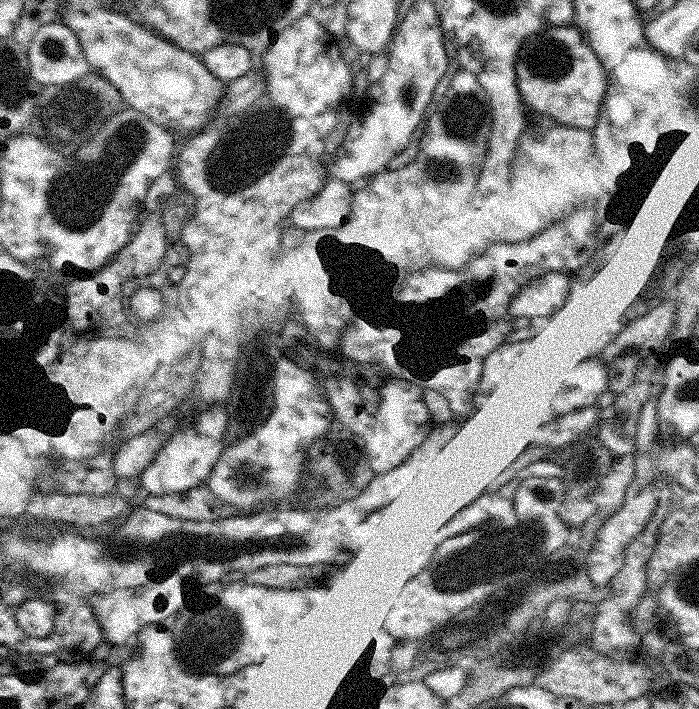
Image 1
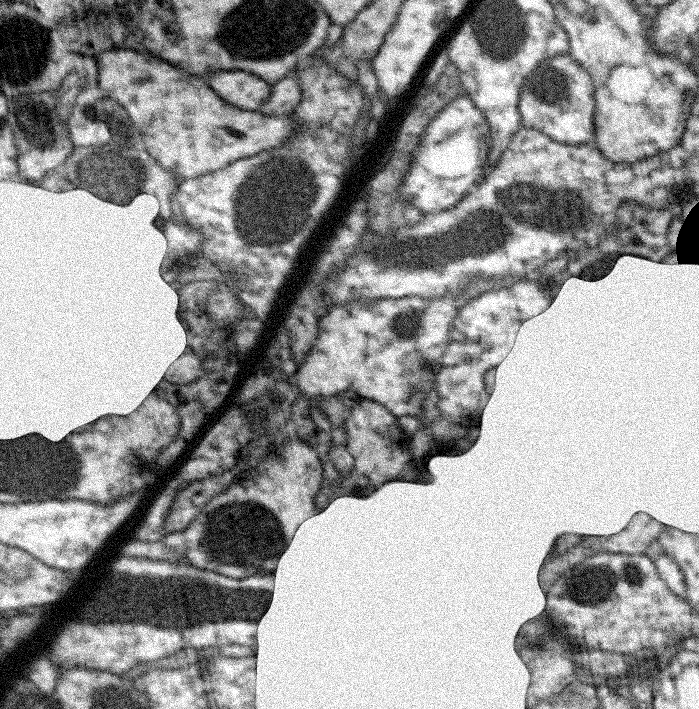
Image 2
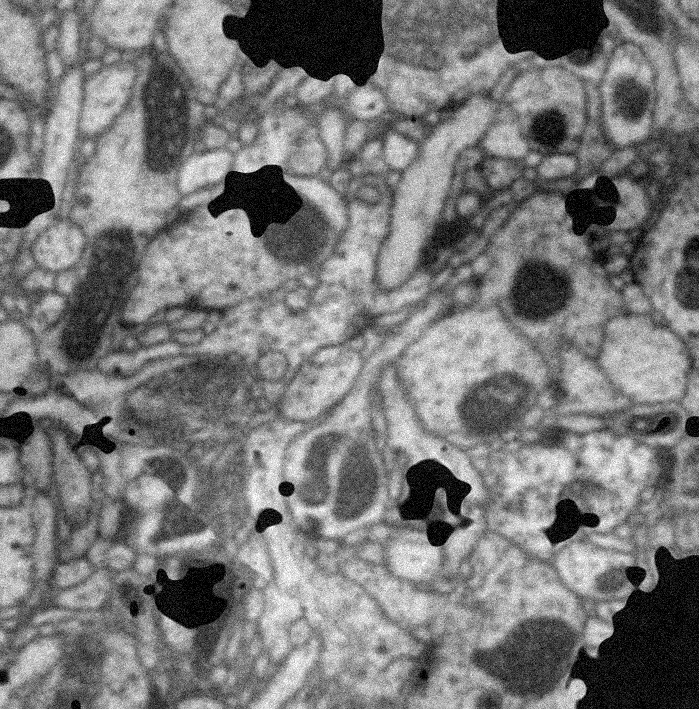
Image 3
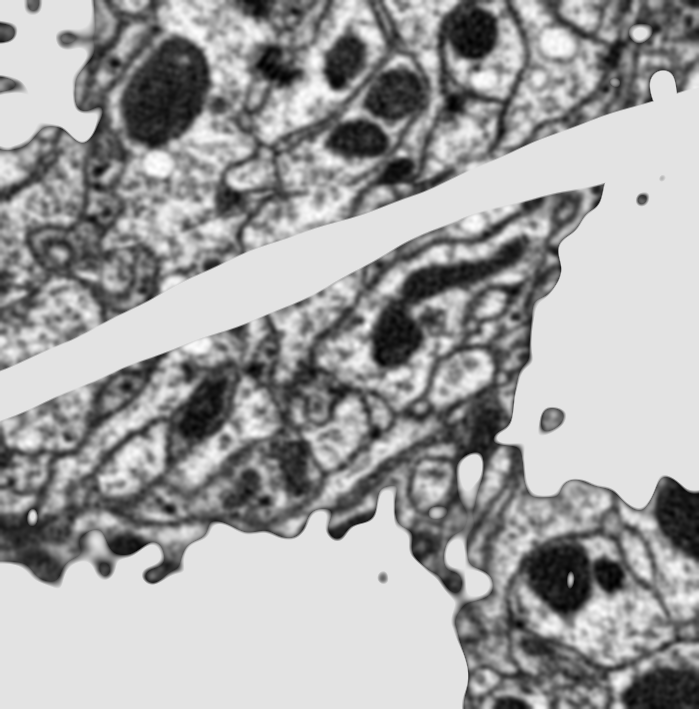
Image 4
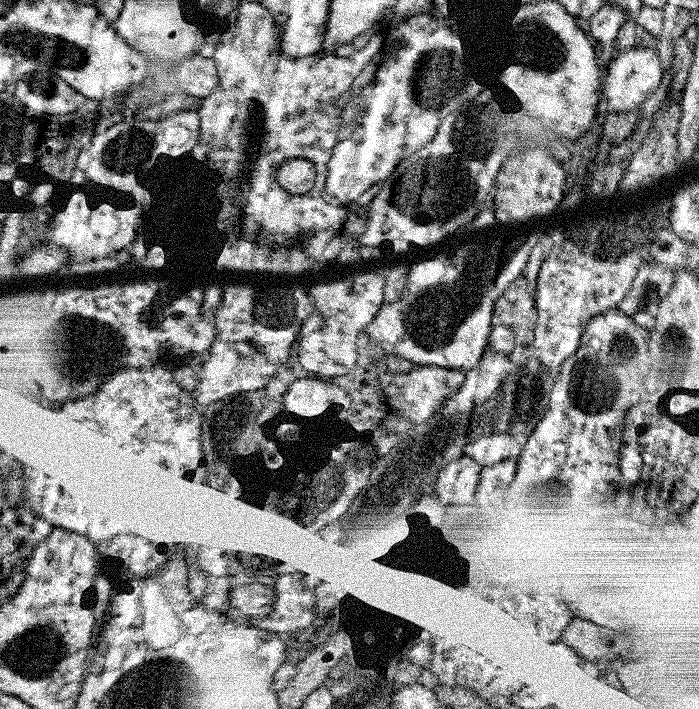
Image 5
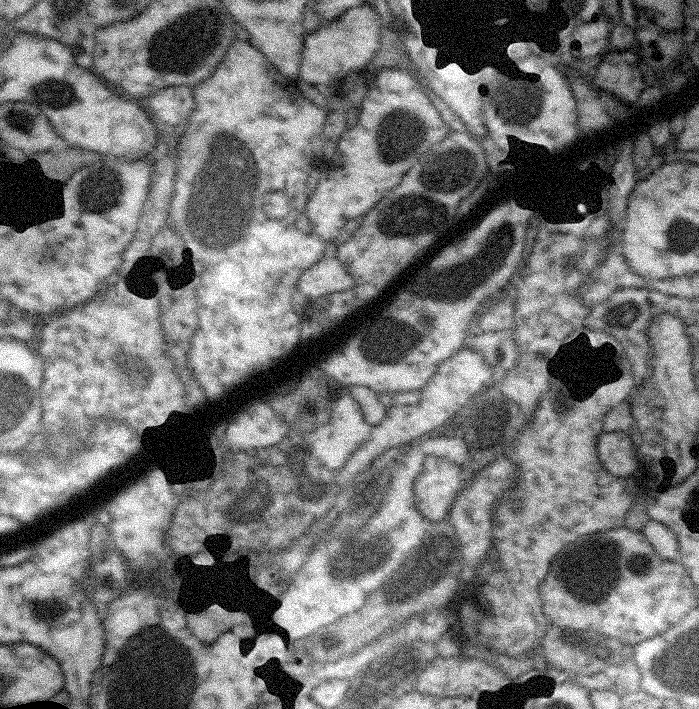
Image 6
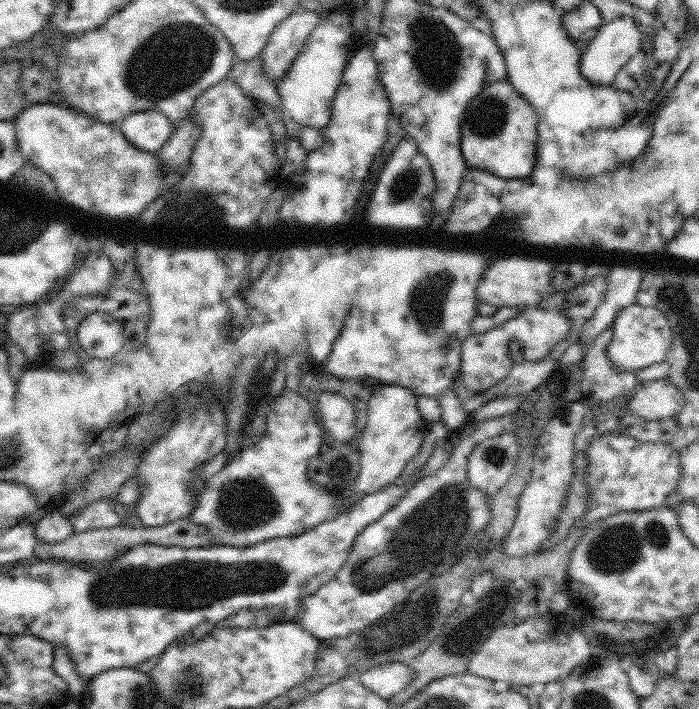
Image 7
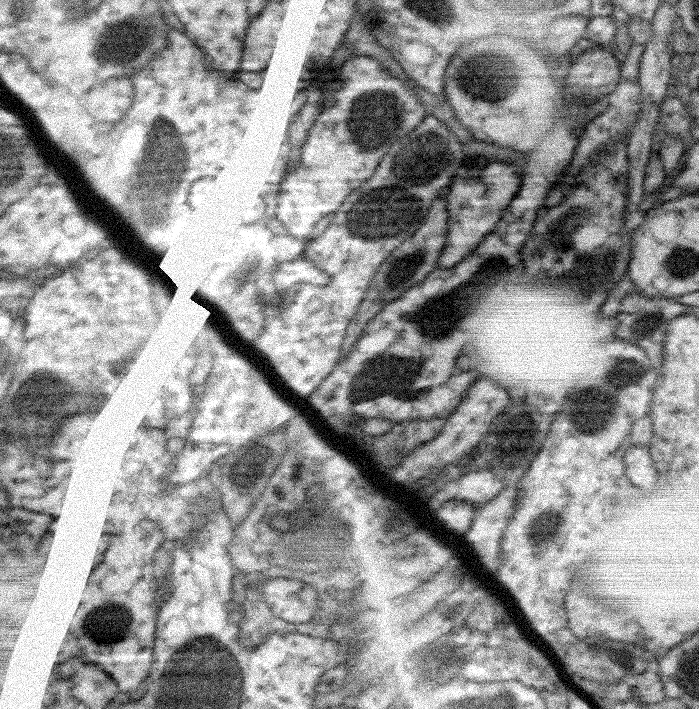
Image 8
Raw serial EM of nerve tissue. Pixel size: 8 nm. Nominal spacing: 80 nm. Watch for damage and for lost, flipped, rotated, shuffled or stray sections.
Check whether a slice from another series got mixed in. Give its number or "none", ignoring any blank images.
3

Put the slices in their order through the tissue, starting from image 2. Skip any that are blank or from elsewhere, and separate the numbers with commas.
2, 7, 1, 4, 6, 8, 5

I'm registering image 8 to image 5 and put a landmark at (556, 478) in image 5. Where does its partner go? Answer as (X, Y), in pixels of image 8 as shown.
(555, 504)

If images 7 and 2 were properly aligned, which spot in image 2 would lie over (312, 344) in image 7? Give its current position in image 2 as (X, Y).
(289, 355)

